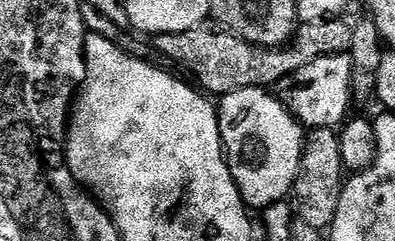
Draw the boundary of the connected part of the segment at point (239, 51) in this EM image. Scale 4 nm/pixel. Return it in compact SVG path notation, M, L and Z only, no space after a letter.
M337 17L309 23L301 22L290 42L278 47L262 47L248 43L242 36L234 34L229 27L221 27L215 21L199 23L194 29L186 29L182 33L155 36L154 43L170 62L177 63L178 66L185 67L190 74L196 75L195 82L209 96L219 97L234 93L234 89L275 88L276 83L282 81L282 77L292 74L299 67L305 67L319 55L343 55L351 52L353 24L343 23L344 21L343 18Z

